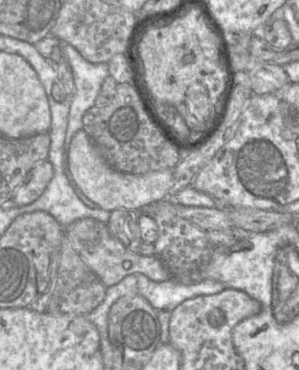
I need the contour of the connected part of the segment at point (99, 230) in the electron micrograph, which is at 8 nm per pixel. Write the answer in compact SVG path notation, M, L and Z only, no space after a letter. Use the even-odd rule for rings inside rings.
M83 218L64 227L64 230L74 250L106 287L115 285L126 276L135 273L144 274L156 282L171 278L169 271L156 255L144 256L130 251L118 238L111 234L107 223L93 218Z

